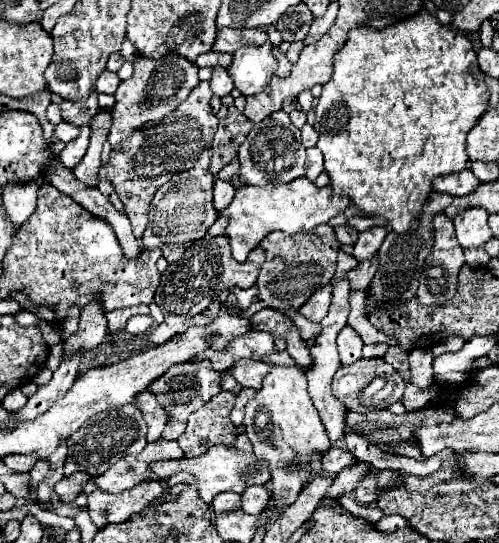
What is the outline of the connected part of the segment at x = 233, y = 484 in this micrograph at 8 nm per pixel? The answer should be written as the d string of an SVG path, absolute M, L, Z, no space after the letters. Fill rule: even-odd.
M240 433L230 447L214 445L206 453L198 455L196 459L184 457L184 459L172 459L172 461L158 461L156 465L152 465L152 471L160 479L170 479L177 473L191 473L195 482L198 483L198 493L206 503L210 503L218 493L224 493L224 491L244 493L246 487L250 487L250 485L266 485L272 477L268 463L254 455L252 443L246 437L246 433Z

